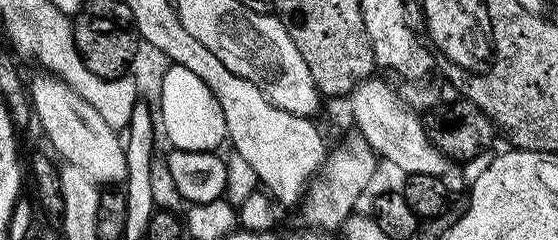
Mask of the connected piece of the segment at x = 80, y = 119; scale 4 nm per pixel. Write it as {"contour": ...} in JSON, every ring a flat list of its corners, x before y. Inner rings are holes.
{"contour":[[37,73,28,84,31,111,41,122,49,143,62,155,65,163,83,169,98,185,117,185,127,175,125,143,117,136,117,131,101,116,100,106,87,102,75,89,71,89,56,75],[105,183,105,184,104,184]]}

